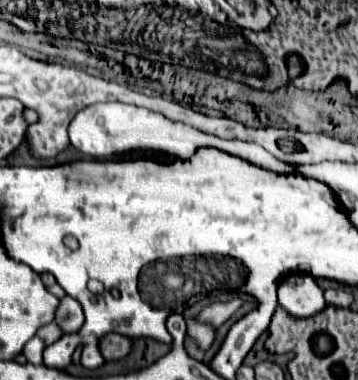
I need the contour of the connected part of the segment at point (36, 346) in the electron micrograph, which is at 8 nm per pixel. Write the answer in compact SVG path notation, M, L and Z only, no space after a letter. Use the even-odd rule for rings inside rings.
M34 336L26 346L24 346L24 350L22 350L22 354L28 358L28 362L32 362L32 364L42 364L42 352L44 352L44 342L38 338L38 336Z

